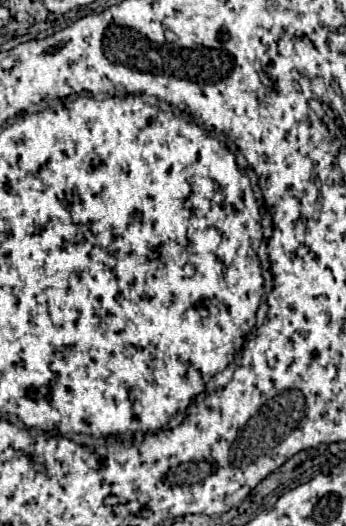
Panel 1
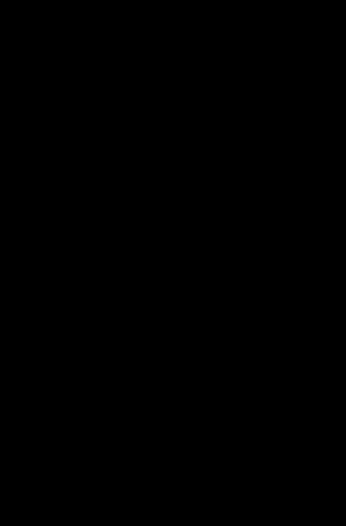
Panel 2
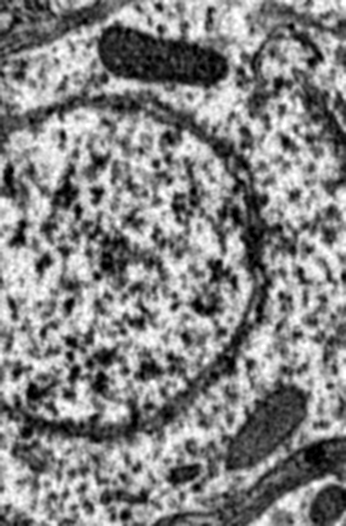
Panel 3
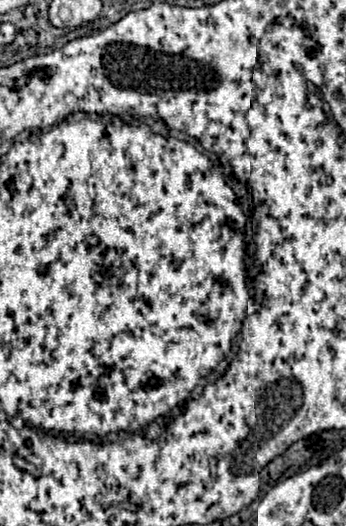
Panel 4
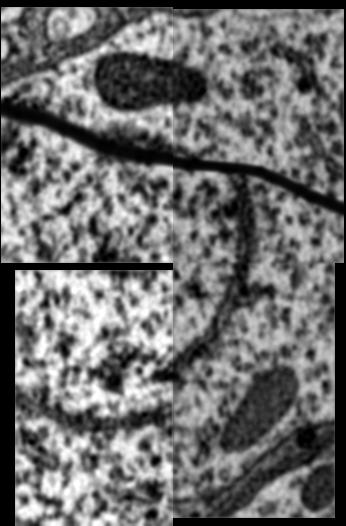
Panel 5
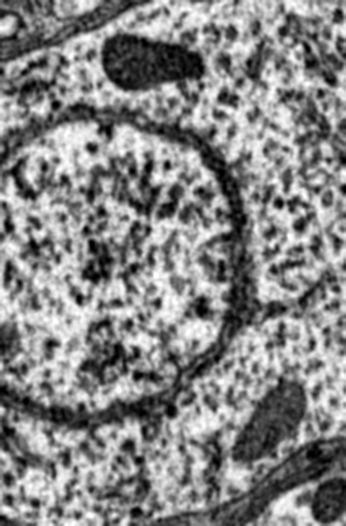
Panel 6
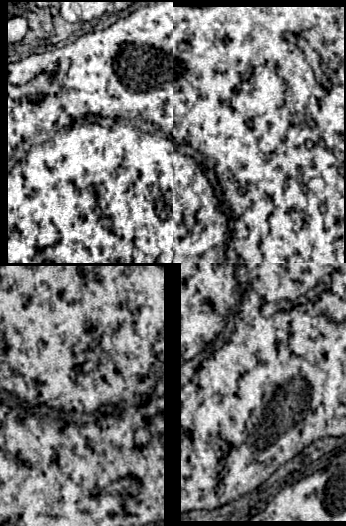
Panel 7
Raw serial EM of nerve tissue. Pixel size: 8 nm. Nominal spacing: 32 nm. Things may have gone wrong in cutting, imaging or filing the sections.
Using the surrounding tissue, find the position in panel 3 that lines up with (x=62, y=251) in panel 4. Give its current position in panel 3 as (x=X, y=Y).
(x=61, y=240)

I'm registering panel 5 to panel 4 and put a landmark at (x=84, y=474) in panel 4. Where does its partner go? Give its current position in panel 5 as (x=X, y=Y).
(x=99, y=464)

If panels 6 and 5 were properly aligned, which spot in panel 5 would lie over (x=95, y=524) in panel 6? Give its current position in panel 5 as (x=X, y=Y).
(x=111, y=525)

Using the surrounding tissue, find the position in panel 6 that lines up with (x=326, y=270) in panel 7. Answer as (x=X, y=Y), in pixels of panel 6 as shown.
(x=319, y=275)

